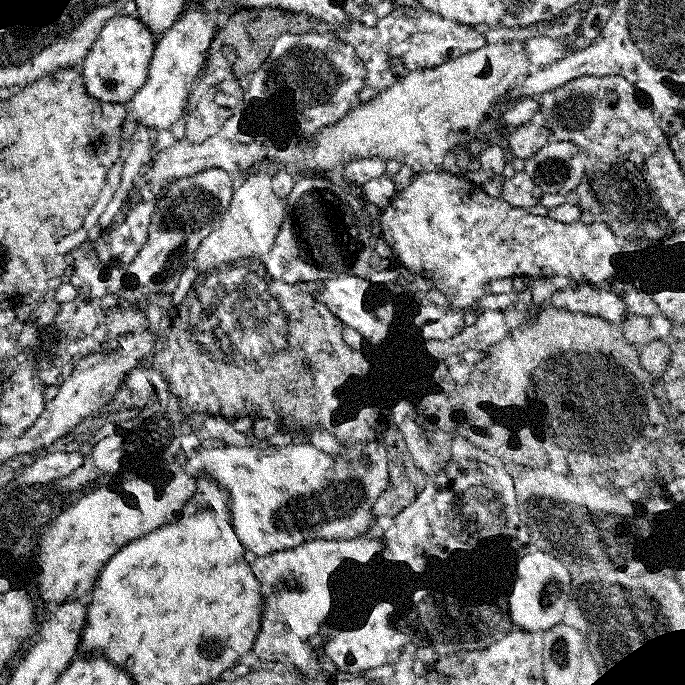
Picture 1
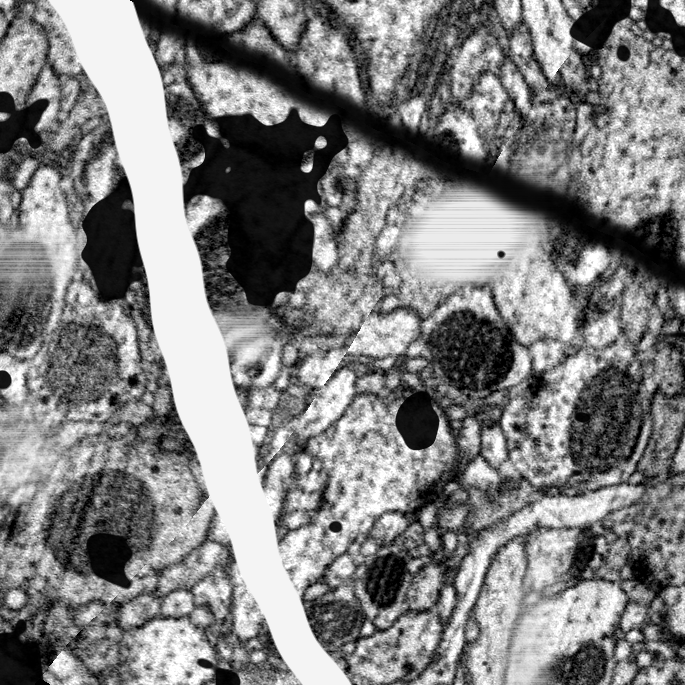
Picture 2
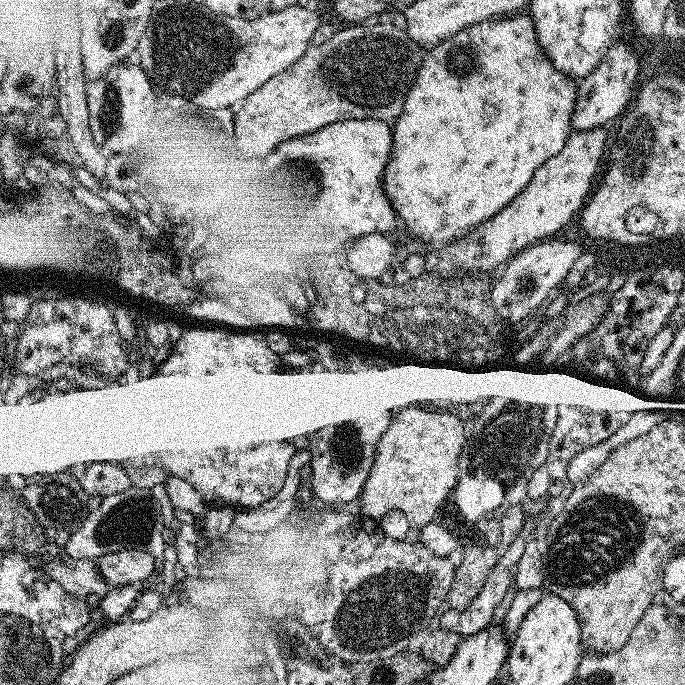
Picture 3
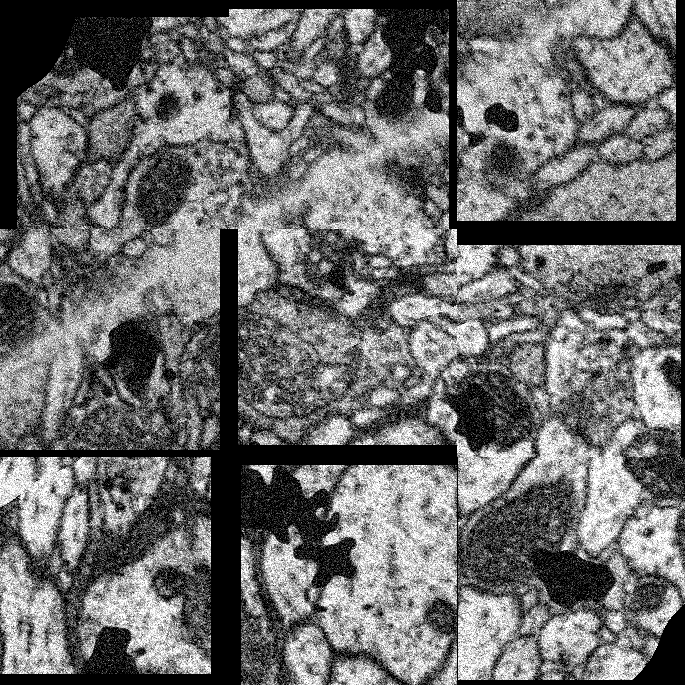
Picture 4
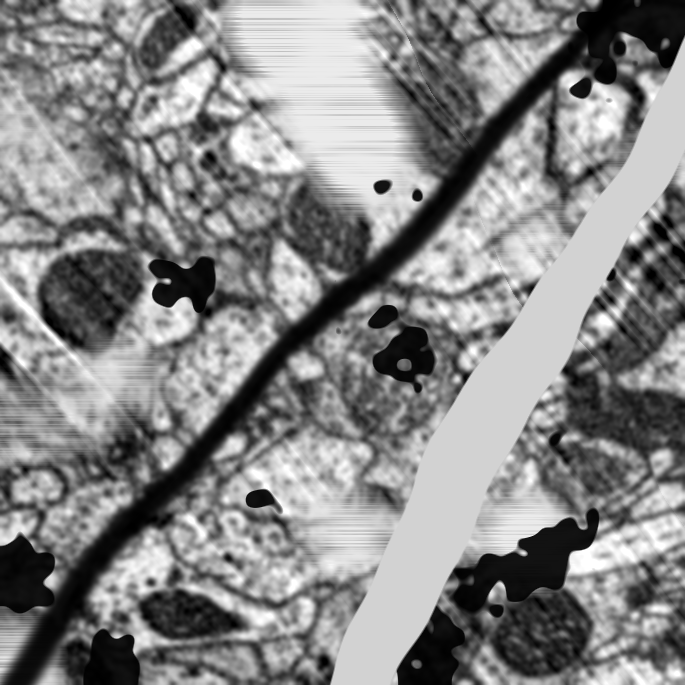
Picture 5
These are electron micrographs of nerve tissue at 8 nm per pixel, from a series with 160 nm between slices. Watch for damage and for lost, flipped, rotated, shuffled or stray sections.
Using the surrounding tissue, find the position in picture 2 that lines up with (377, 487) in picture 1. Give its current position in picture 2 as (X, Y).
(214, 266)

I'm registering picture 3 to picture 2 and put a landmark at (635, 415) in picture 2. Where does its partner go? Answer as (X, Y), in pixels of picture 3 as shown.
(401, 631)

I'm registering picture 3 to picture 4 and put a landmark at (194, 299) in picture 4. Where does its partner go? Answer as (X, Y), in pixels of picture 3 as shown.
(432, 441)

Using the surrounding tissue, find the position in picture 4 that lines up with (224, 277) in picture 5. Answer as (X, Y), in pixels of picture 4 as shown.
(468, 308)

